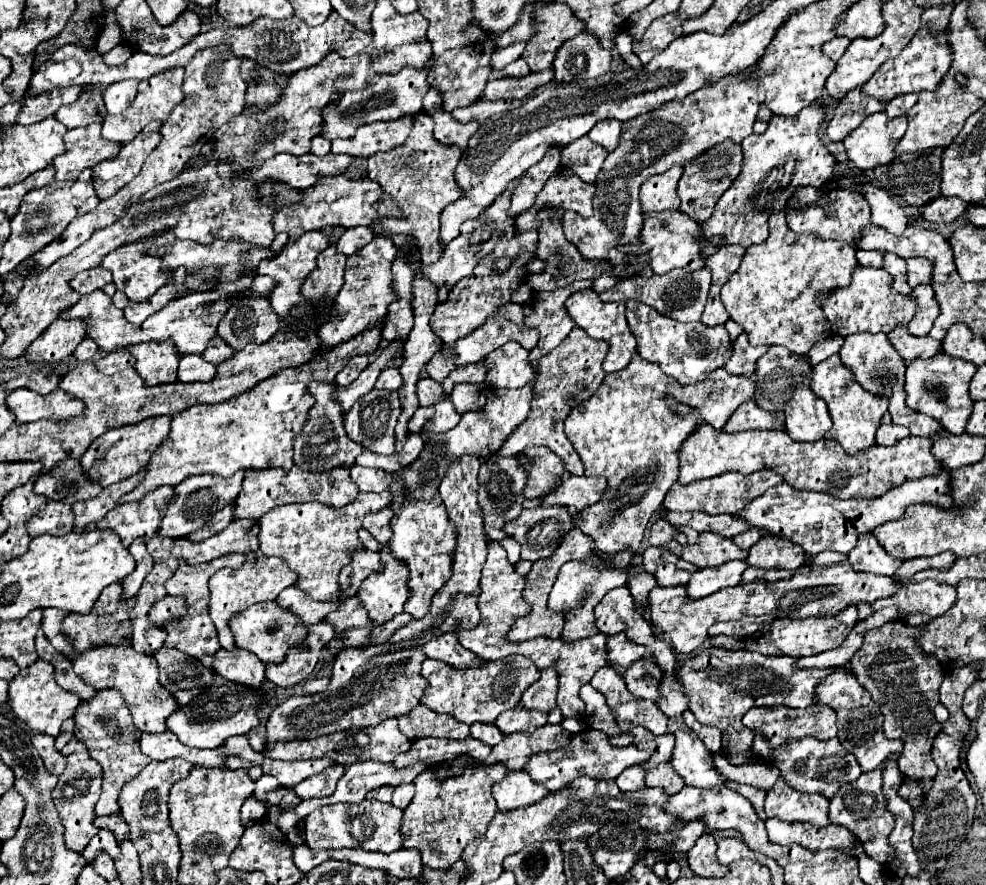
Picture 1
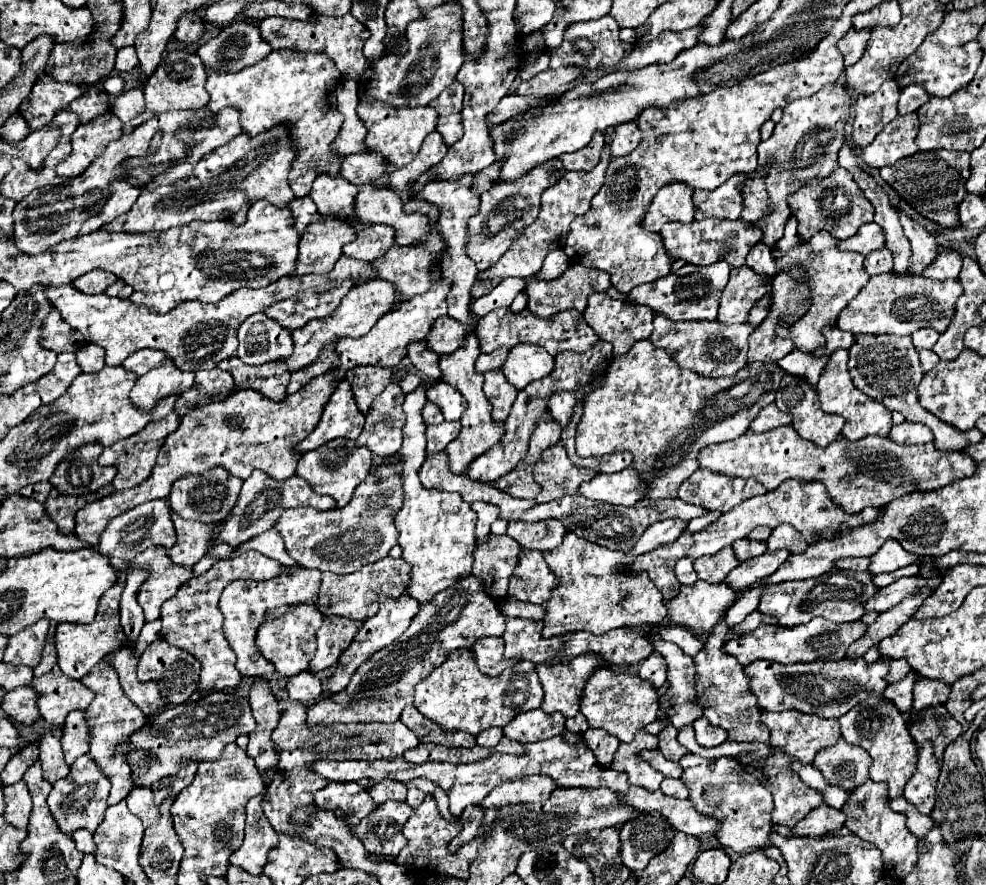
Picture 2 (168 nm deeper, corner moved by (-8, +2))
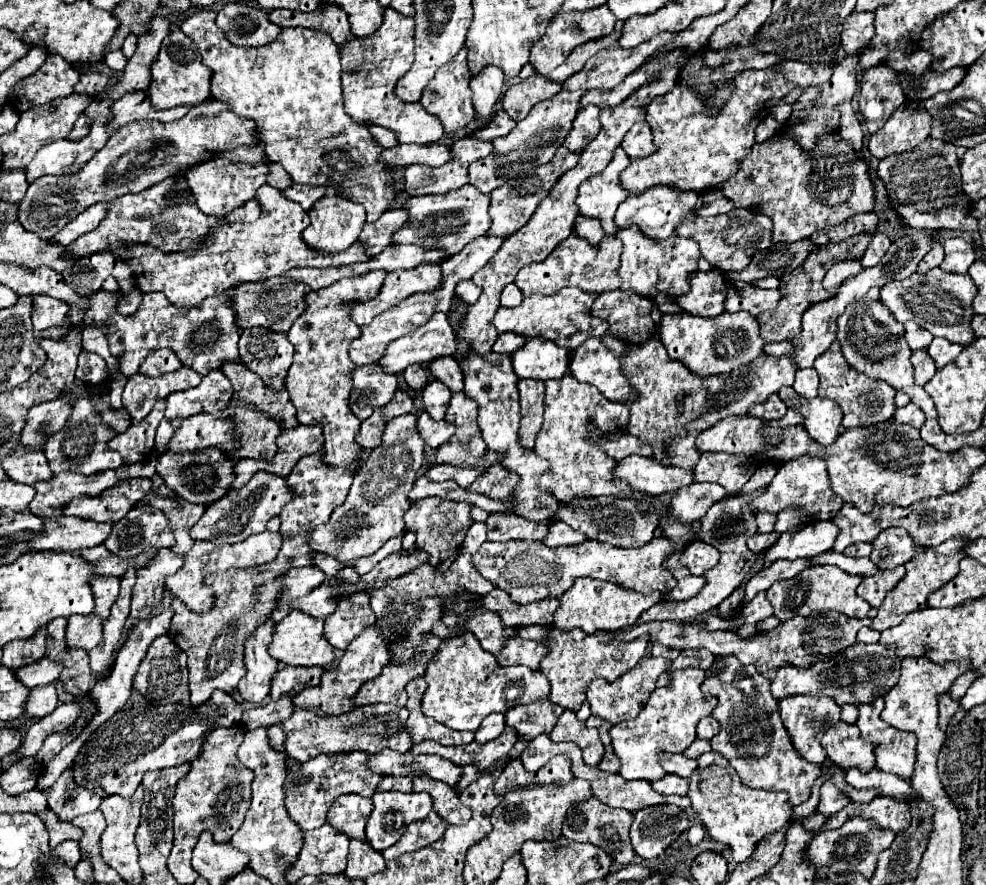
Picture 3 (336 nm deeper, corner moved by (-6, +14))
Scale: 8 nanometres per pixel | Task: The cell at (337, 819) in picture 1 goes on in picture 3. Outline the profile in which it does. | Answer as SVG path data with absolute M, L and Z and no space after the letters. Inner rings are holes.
M385 791L373 795L373 811L365 825L367 841L373 849L385 851L395 845L409 821L409 805L413 805L413 821L423 819L431 811L429 793L401 793L401 791Z

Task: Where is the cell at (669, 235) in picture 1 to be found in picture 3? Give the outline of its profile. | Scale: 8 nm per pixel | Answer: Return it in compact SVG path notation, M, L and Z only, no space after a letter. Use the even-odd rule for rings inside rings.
M733 209L715 217L693 217L691 221L677 225L677 235L695 239L701 255L721 271L741 271L749 265L749 257L755 251L769 249L771 241L771 221L763 213L749 213L749 209Z

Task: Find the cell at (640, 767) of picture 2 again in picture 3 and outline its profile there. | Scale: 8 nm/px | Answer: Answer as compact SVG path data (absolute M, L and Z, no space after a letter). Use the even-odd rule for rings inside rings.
M681 669L671 675L671 685L655 689L645 709L631 721L611 727L611 740L615 755L621 761L619 773L625 779L657 781L665 777L665 769L659 765L659 753L681 753L695 739L695 727L701 717L709 715L717 705L717 699L705 695L699 685L705 677L703 669Z

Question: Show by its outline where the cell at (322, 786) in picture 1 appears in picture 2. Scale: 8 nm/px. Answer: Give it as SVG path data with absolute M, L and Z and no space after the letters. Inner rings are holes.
M329 783L325 789L315 793L315 803L319 809L343 811L349 825L359 825L363 817L377 809L371 795L357 783Z

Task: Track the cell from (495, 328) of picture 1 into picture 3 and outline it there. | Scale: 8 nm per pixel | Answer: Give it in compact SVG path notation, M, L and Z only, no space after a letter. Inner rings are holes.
M569 287L569 289L561 289L555 295L531 295L527 299L523 299L523 303L519 307L499 307L491 325L497 329L497 333L507 333L513 331L517 335L523 337L545 337L555 341L559 347L565 349L577 349L581 343L585 343L591 337L601 337L607 331L607 321L595 319L589 313L589 307L593 305L595 297L591 293L583 293L577 287Z

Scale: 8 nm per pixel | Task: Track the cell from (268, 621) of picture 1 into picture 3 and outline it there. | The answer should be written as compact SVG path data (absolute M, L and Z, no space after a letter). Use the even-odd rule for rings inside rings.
M293 609L289 615L285 615L273 631L273 641L269 643L269 655L285 665L321 665L329 669L333 661L333 647L323 637L323 621L317 617L309 617L307 613Z

